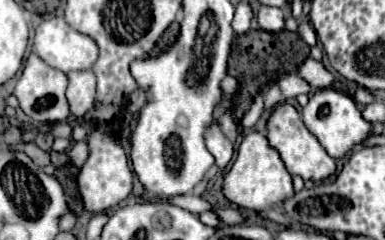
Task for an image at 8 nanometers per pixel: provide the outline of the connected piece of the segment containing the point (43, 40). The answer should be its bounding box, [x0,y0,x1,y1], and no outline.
[33,17,99,73]

